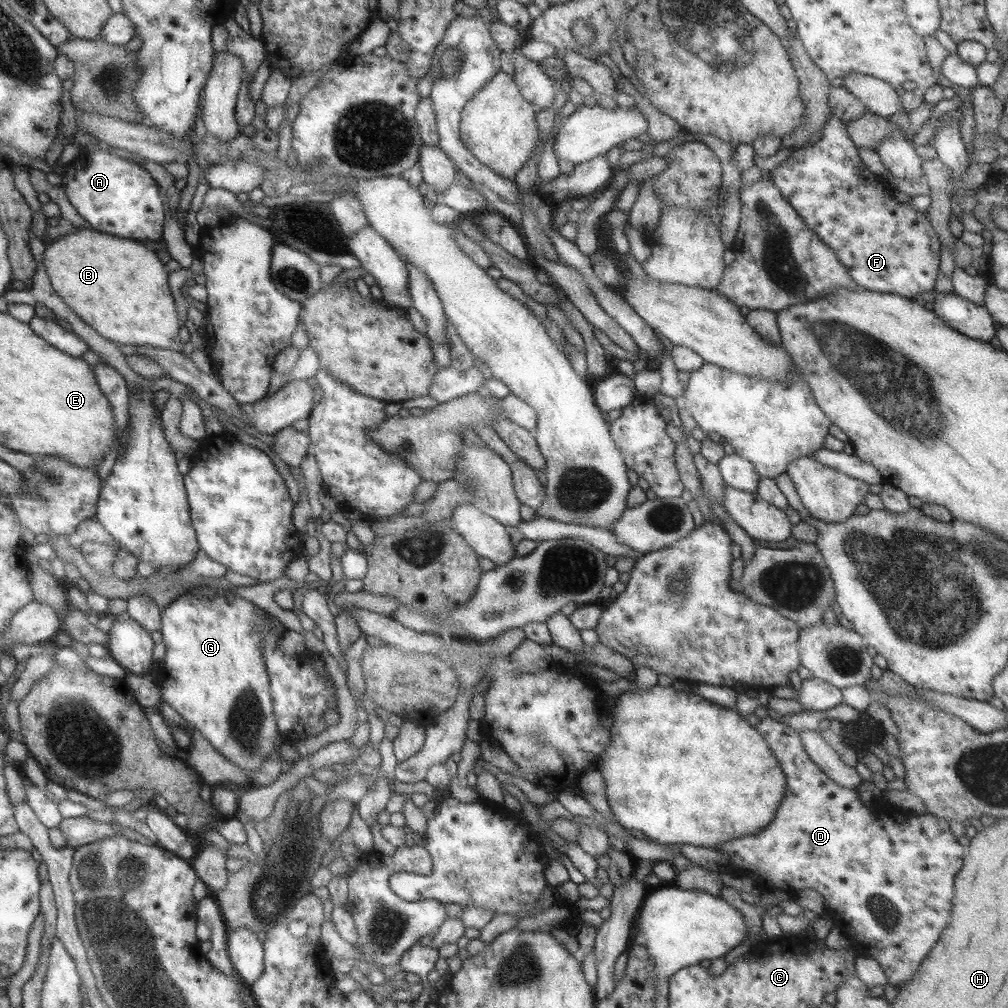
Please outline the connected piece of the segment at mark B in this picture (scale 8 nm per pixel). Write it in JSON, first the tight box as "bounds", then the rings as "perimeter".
{"bounds":[40,227,182,352],"perimeter":[[[77,227],[77,231],[57,237],[54,240],[48,241],[43,251],[43,259],[40,261],[43,266],[44,272],[47,273],[47,278],[53,290],[57,293],[57,296],[63,300],[71,312],[75,312],[79,319],[83,320],[85,324],[95,329],[95,332],[106,338],[111,342],[117,342],[117,344],[131,344],[135,346],[149,345],[151,347],[157,347],[162,349],[169,349],[182,352],[181,340],[179,340],[179,330],[181,322],[178,319],[177,312],[175,310],[175,304],[171,292],[169,292],[169,286],[167,285],[168,272],[163,263],[159,261],[159,257],[156,255],[156,251],[152,251],[151,248],[145,246],[144,242],[136,241],[136,239],[126,239],[123,237],[116,237],[107,233],[99,231],[93,231],[92,229],[85,229],[83,227]]]}

